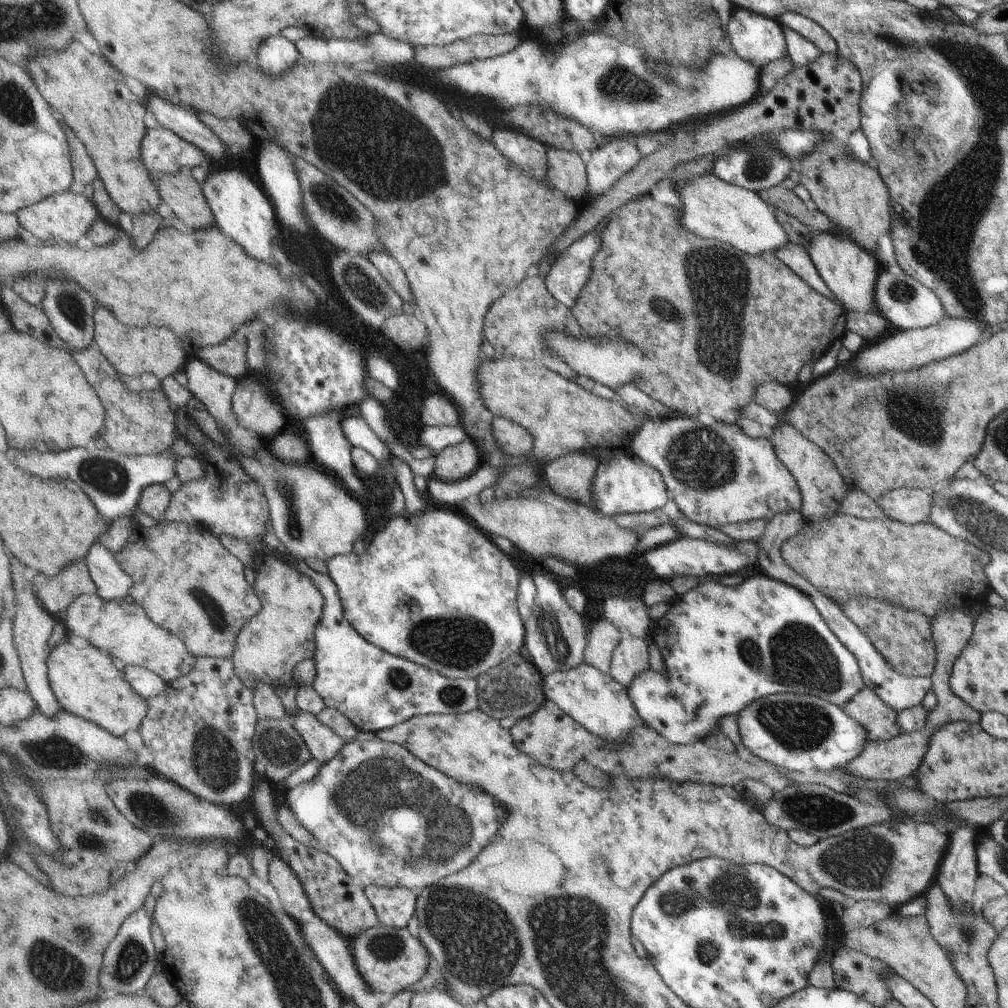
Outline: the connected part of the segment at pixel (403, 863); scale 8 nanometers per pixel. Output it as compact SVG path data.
M378 736L372 740L348 743L340 755L323 765L320 774L314 780L290 790L286 802L292 807L300 822L319 840L322 844L322 850L335 856L354 878L362 881L364 886L406 887L418 893L421 893L425 888L434 887L447 876L454 876L454 873L462 872L463 868L468 867L476 856L497 838L501 824L505 823L505 818L509 815L509 809L484 789L474 784L457 781L454 777L440 772L433 765L427 765L425 761L420 760L401 744L383 741Z

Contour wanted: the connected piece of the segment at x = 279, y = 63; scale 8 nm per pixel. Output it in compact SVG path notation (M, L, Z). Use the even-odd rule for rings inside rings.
M284 34L266 39L259 48L259 54L260 64L266 68L266 72L276 76L284 70L290 70L290 66L296 64L300 58L298 46L292 40L288 40Z

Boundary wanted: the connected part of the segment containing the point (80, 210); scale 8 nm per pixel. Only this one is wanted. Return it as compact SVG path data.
M70 191L51 196L18 214L22 226L31 231L38 239L44 240L45 244L58 242L70 245L76 245L76 242L80 242L84 236L88 236L94 223L102 216L102 212L93 199L84 196L83 193L76 194Z

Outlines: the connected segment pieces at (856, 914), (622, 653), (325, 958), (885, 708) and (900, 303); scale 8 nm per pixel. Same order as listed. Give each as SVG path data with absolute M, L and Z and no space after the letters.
M869 900L856 901L852 907L844 910L839 924L841 930L847 932L856 927L865 927L882 921L892 911L885 903Z
M623 635L611 656L609 674L614 680L627 686L641 674L648 670L648 644L643 638Z
M320 916L301 923L304 936L322 961L342 995L351 1000L355 990L370 989L358 970L350 940Z
M864 687L843 708L868 729L868 741L888 740L901 734L898 714L877 692Z
M882 236L882 246L884 248L879 250L879 254L880 260L887 265L887 268L882 270L881 275L878 276L876 310L887 320L888 326L894 326L894 328L900 330L921 329L928 326L928 324L940 323L948 314L942 300L932 289L906 274L901 266L896 264L892 244L890 236Z

